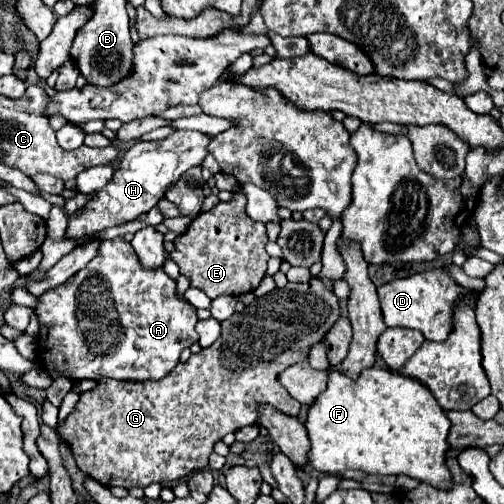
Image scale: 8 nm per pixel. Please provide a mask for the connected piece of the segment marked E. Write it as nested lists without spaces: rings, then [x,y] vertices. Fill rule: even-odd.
[[[232,190],[232,198],[228,202],[218,202],[212,210],[198,214],[190,228],[176,236],[174,250],[168,254],[180,268],[180,274],[190,280],[192,288],[202,290],[208,298],[218,296],[240,296],[258,288],[260,280],[266,276],[266,264],[270,256],[264,246],[266,226],[248,218],[246,214],[246,198],[244,190]]]

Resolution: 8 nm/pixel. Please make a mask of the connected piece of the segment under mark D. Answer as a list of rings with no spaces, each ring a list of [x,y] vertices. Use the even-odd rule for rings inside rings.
[[[446,268],[418,272],[408,278],[392,280],[378,288],[378,298],[382,304],[384,324],[420,330],[430,342],[444,342],[452,332],[452,314],[456,312],[456,298],[470,294],[468,288],[456,284]]]

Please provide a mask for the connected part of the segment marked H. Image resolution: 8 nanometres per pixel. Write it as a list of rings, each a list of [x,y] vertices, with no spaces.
[[[176,130],[168,138],[152,140],[152,142],[136,142],[130,146],[118,162],[114,170],[114,178],[102,188],[90,194],[90,200],[68,216],[66,226],[66,240],[74,240],[76,246],[84,246],[90,240],[98,238],[104,230],[112,226],[120,226],[126,222],[136,220],[142,214],[148,214],[166,194],[166,190],[178,182],[178,178],[194,168],[200,166],[202,160],[208,156],[208,142],[212,136],[192,130]]]

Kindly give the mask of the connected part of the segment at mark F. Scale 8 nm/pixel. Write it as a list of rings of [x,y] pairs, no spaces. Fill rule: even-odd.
[[[366,368],[354,382],[344,374],[330,372],[328,388],[316,398],[316,402],[308,410],[306,430],[312,444],[308,458],[318,472],[334,474],[342,470],[362,470],[366,474],[378,476],[406,474],[444,490],[452,486],[452,474],[446,466],[446,452],[450,448],[450,420],[446,418],[446,412],[438,406],[432,392],[412,378],[404,378],[382,368]]]

